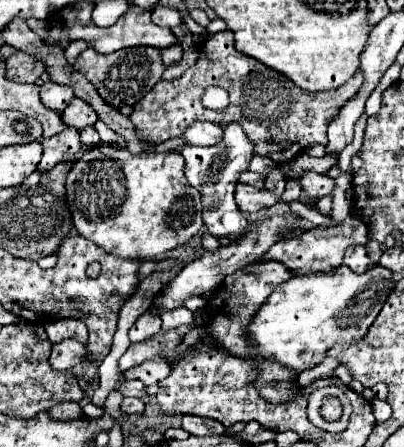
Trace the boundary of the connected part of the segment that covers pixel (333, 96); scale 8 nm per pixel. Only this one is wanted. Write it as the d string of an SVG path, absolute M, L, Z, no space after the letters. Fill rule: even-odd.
M230 30L210 36L200 48L200 58L182 78L172 82L160 80L146 94L146 98L134 106L130 120L134 122L138 134L142 134L142 138L148 142L160 144L176 138L190 126L190 122L196 120L214 124L238 122L244 126L248 140L254 144L254 154L268 156L278 166L284 166L312 144L326 146L328 120L336 116L340 106L348 102L362 86L362 72L358 70L354 78L336 90L306 92L284 74L278 74L262 62L240 54L234 48L234 36ZM208 86L220 86L230 94L230 106L226 112L212 112L202 106L200 96Z

